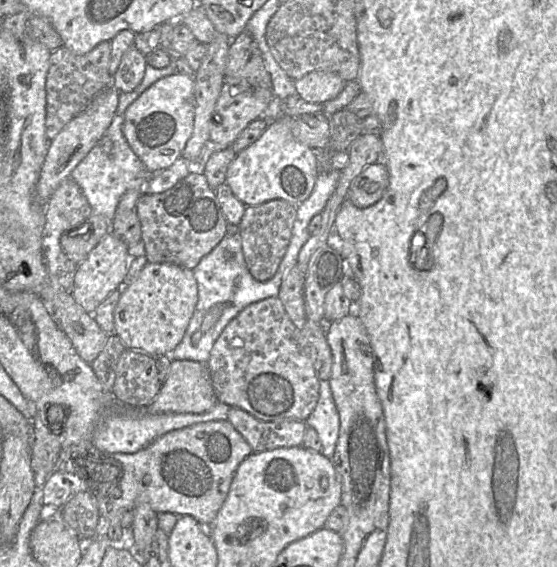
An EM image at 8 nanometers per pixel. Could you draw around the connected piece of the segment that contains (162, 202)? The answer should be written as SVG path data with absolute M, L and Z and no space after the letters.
M190 173L165 192L142 194L135 209L141 223L142 241L147 261L151 263L174 264L192 270L226 234L227 221L222 213L216 192L209 187L203 173Z

